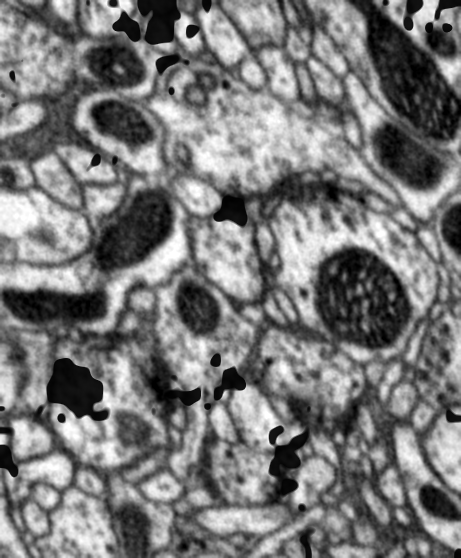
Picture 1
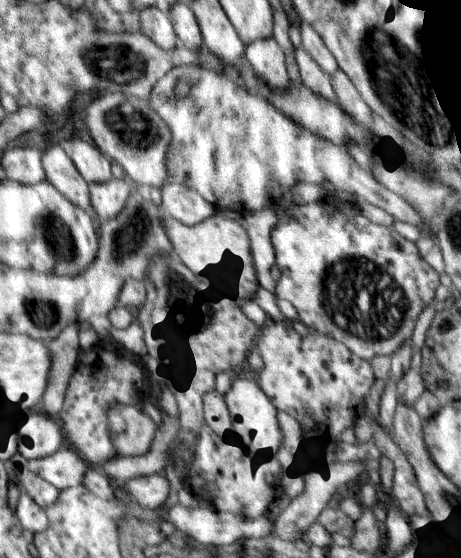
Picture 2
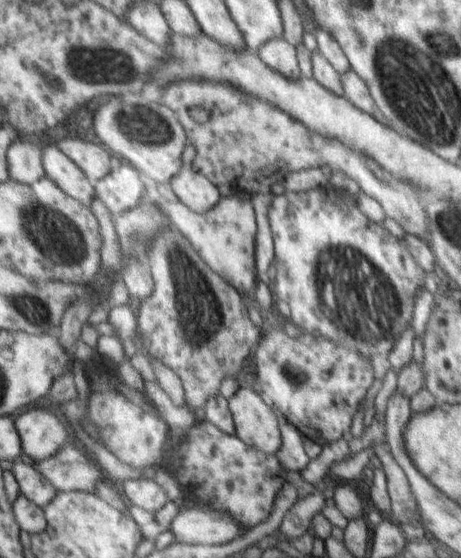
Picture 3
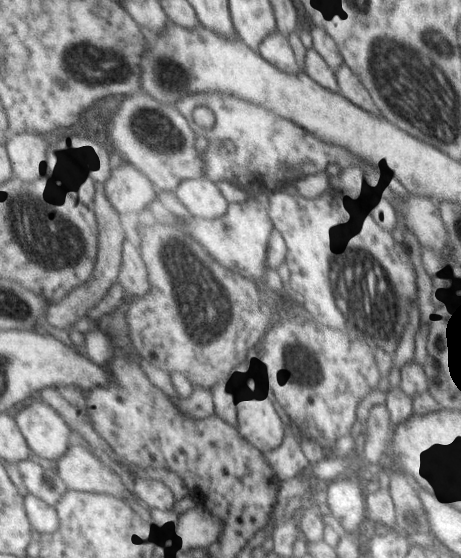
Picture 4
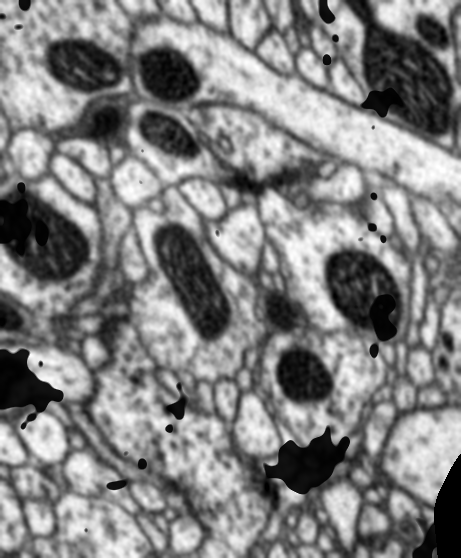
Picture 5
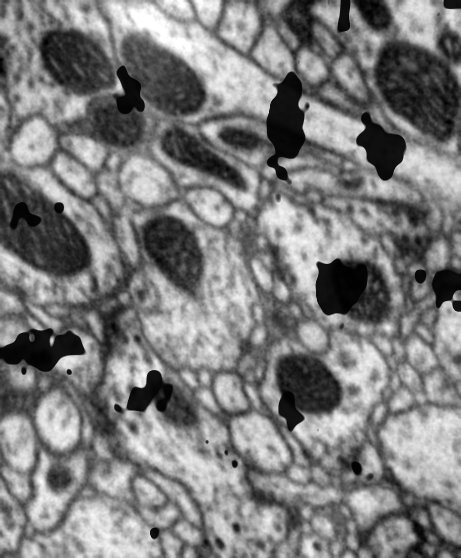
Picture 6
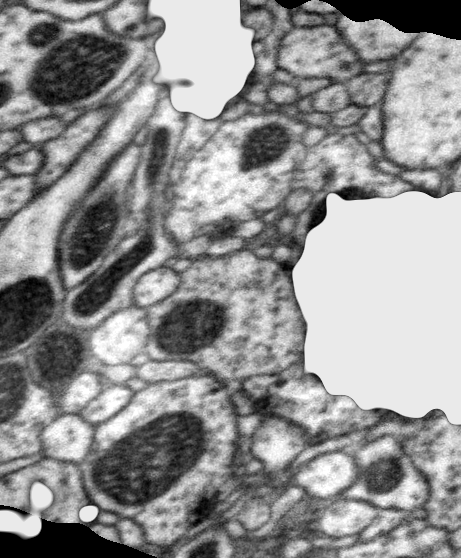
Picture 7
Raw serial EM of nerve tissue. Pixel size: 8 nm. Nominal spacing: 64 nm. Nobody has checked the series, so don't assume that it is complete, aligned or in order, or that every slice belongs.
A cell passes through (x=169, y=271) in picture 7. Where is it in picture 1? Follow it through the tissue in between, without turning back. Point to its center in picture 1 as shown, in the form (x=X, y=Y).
(x=202, y=199)

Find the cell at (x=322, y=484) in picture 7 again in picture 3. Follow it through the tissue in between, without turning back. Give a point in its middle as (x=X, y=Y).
(x=45, y=435)

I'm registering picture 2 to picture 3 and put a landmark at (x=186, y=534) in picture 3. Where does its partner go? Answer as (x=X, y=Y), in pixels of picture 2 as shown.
(x=181, y=532)

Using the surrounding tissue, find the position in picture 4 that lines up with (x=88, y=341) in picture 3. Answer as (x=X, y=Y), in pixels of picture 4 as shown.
(x=78, y=341)

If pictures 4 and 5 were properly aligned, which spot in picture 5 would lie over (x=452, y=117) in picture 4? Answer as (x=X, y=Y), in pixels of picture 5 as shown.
(x=445, y=107)

